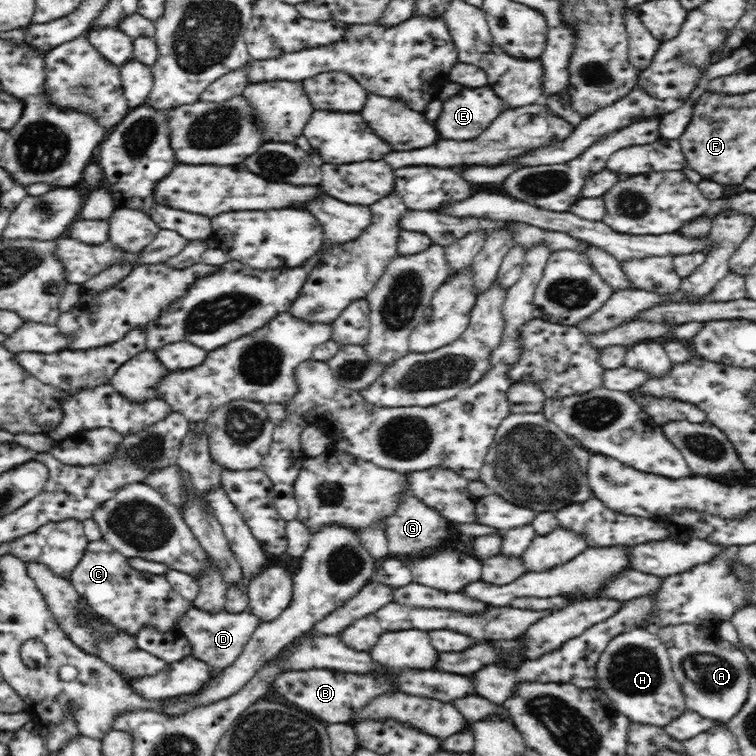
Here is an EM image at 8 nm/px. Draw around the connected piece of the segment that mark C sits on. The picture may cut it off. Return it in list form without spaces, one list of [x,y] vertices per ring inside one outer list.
[[[102,538],[87,544],[80,562],[70,574],[70,581],[94,613],[106,618],[126,634],[135,635],[142,630],[142,626],[151,626],[158,632],[170,632],[192,606],[174,591],[165,575],[136,570],[129,565],[126,555],[120,554]]]

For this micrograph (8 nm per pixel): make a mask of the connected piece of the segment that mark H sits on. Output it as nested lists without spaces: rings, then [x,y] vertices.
[[[635,627],[612,638],[595,669],[599,690],[610,698],[619,713],[635,724],[664,727],[686,712],[685,698],[673,673],[666,645],[656,633],[644,627]]]

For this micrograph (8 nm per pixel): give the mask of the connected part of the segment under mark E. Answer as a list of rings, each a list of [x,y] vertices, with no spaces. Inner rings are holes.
[[[490,85],[464,87],[462,92],[443,101],[438,116],[438,134],[450,140],[472,140],[505,110],[502,99]]]

